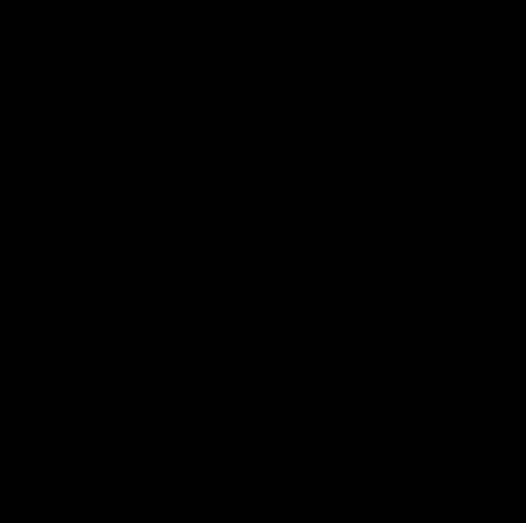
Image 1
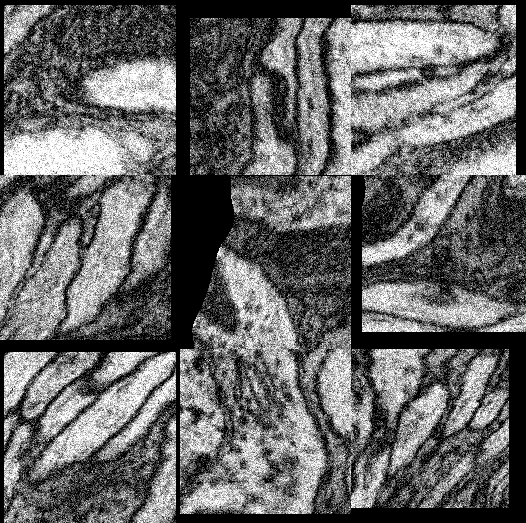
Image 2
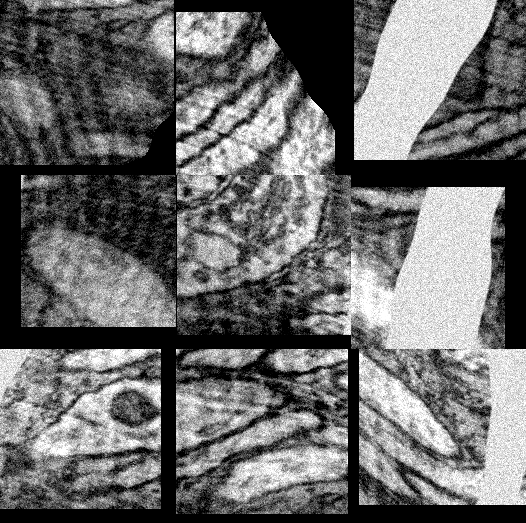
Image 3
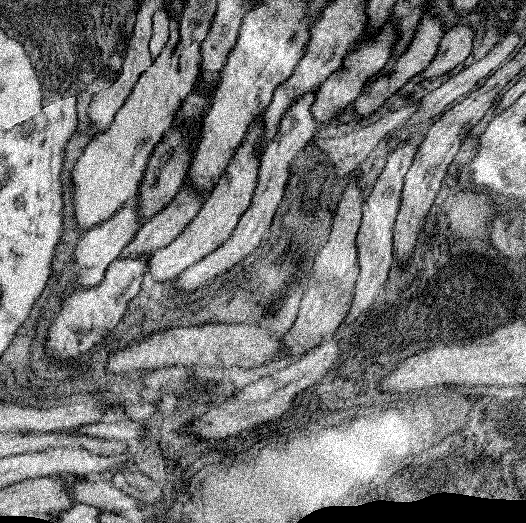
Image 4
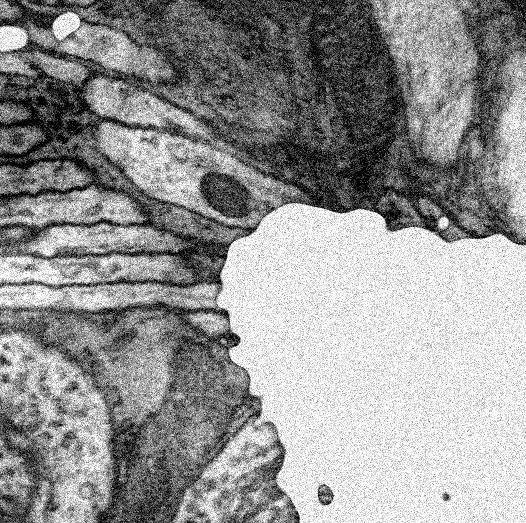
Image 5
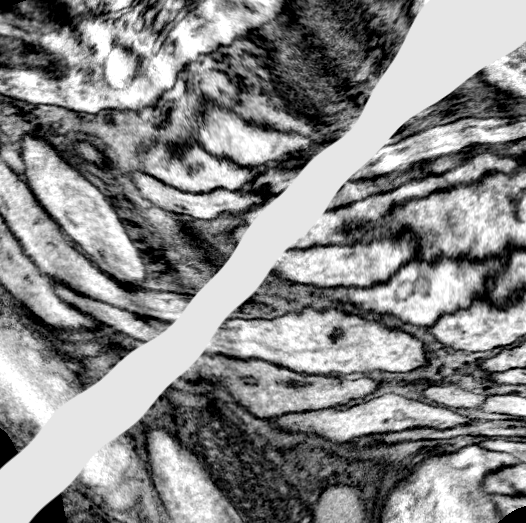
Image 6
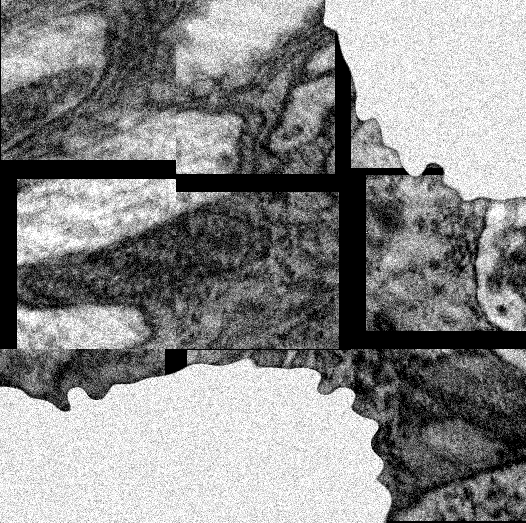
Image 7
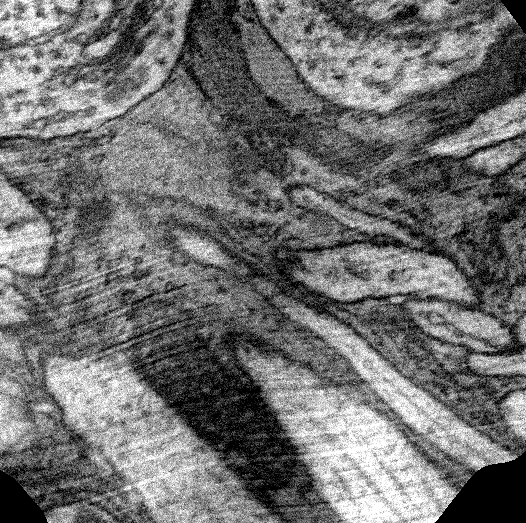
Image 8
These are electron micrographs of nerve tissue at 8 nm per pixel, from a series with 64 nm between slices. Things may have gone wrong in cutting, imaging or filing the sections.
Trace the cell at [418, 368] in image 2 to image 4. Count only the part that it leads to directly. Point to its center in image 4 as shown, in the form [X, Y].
[341, 28]

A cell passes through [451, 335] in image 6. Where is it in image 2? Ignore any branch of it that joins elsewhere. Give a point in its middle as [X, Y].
[417, 424]

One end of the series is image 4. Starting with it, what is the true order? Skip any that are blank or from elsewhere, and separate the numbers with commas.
4, 2, 6, 3, 5, 7, 8

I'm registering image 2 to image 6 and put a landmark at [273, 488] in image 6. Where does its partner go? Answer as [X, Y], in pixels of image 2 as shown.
[132, 10]

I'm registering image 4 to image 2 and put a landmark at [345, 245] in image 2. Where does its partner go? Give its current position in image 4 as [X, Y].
[65, 3]

